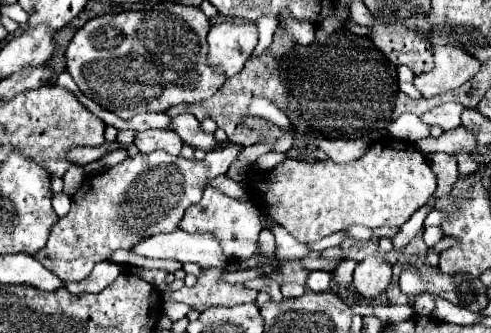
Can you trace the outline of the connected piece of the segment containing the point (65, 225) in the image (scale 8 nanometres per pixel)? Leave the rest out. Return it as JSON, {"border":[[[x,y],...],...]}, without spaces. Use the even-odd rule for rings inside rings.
{"border":[[[230,143],[218,151],[206,153],[204,159],[182,159],[164,151],[138,153],[98,175],[90,175],[82,183],[82,187],[72,195],[70,213],[54,223],[48,243],[38,253],[34,253],[34,259],[40,261],[52,273],[56,273],[64,283],[80,281],[92,271],[92,267],[98,261],[106,261],[116,249],[132,249],[138,241],[144,241],[154,233],[172,233],[174,229],[178,229],[184,211],[196,201],[200,201],[204,187],[212,179],[228,171],[230,163],[236,159],[240,149],[240,145]]]}

